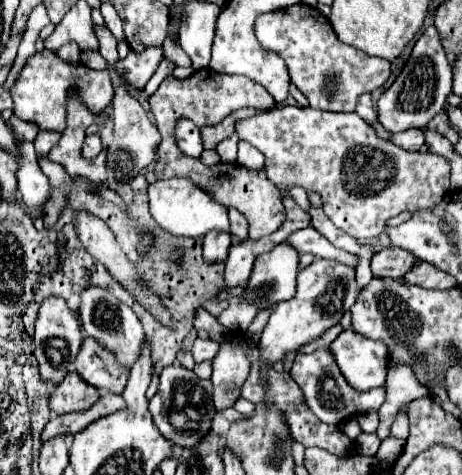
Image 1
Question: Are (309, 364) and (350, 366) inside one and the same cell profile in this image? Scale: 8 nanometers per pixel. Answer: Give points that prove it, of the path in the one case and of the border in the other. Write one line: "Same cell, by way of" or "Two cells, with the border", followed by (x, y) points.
Two cells, with the border (330, 346), (342, 375), (344, 375), (352, 389), (366, 392), (376, 387), (385, 387)

